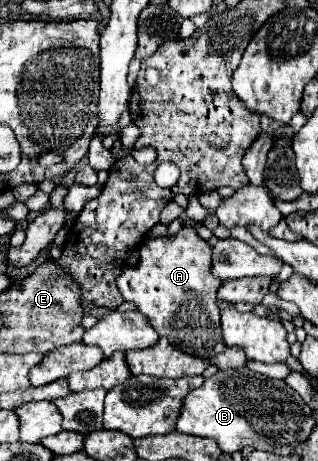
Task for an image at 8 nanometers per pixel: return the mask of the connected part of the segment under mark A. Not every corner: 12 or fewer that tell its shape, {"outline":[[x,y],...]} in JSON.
{"outline":[[147,238],[117,286],[179,350],[225,344],[211,246]]}

